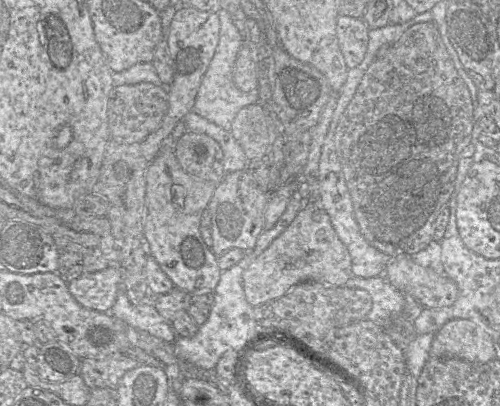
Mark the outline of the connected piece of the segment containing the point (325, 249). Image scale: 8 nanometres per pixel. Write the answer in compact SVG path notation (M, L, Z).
M306 202L290 225L244 270L243 289L248 302L256 307L283 296L294 286L305 281L341 286L351 276L350 254L335 232L328 214L318 203Z

